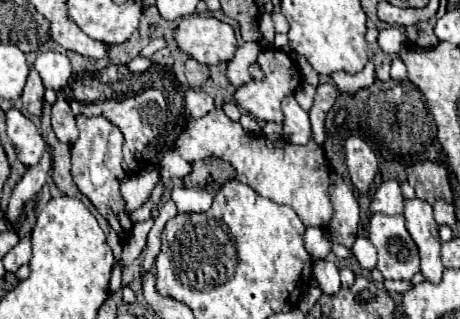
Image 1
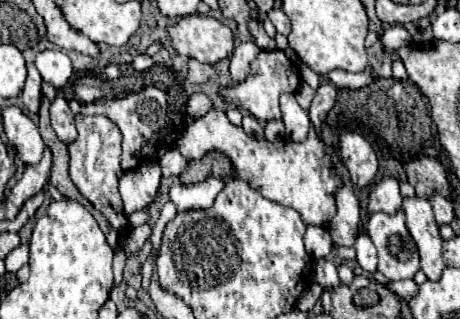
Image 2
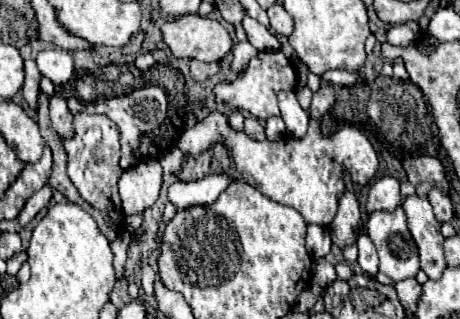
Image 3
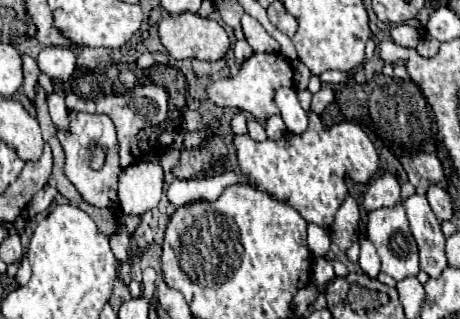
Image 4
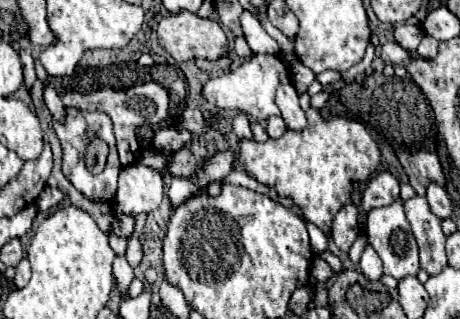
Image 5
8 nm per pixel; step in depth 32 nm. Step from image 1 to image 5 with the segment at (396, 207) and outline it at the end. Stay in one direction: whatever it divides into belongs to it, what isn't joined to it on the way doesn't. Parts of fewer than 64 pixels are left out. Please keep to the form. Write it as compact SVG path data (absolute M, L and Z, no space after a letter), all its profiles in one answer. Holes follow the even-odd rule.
M380 172L370 178L364 194L362 194L362 208L366 212L382 206L390 206L396 198L400 198L400 184L390 172Z

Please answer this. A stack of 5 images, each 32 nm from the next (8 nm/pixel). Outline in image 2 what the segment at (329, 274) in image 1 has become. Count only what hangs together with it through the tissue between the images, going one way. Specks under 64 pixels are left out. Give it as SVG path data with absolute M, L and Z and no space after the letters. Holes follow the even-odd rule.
M324 258L316 260L316 262L314 262L314 280L316 280L324 290L338 288L340 278L338 278L338 270L336 270L334 262L324 260Z

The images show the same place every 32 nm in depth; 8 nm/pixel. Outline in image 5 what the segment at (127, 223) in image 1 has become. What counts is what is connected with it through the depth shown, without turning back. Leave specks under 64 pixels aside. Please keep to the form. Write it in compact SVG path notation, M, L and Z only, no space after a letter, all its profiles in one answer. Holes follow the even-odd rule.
M66 108L66 122L60 124L60 122L54 122L54 130L56 130L56 136L60 138L60 144L62 144L62 150L64 150L64 176L88 198L88 200L94 200L94 202L108 202L112 204L114 202L114 196L116 196L116 182L118 182L118 174L122 170L120 162L118 162L118 152L116 152L116 140L114 140L114 130L112 130L112 120L108 118L108 114L102 114L102 112L82 112L82 110L76 110L76 108ZM92 138L100 138L108 144L110 148L110 154L108 154L108 162L106 162L106 168L102 174L92 174L88 168L86 168L86 162L84 162L84 152L86 152L86 144L92 140Z

